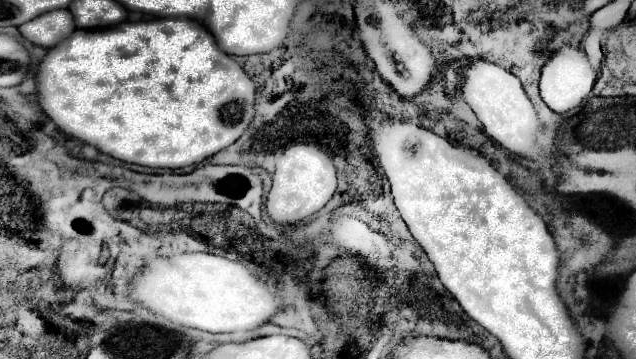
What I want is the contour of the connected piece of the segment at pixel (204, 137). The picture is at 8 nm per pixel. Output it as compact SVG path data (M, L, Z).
M155 18L155 20L139 20L139 22L123 22L115 28L103 28L103 30L75 30L63 44L57 44L55 48L49 48L49 52L39 62L37 70L37 100L43 114L47 114L53 124L65 132L67 136L73 136L89 146L95 146L99 152L127 162L127 164L139 164L149 168L183 168L197 162L203 162L205 158L211 158L219 150L231 146L249 126L255 114L255 84L251 78L243 72L243 68L231 60L213 40L213 36L207 32L205 26L195 24L195 20L189 18Z

